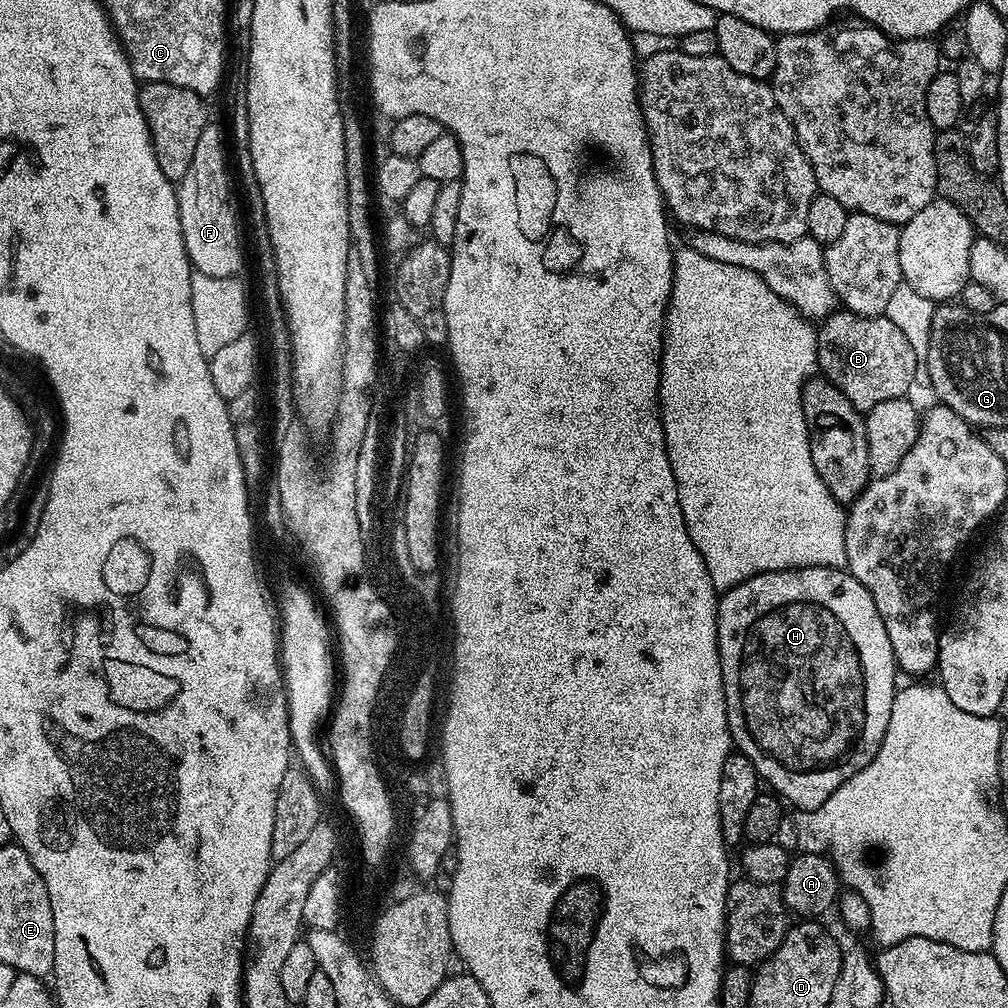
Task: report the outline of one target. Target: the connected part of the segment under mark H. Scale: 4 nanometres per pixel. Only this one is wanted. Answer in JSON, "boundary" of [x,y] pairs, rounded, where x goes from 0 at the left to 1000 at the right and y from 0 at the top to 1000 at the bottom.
{"boundary":[[[783,563],[780,567],[752,569],[713,592],[710,601],[710,632],[714,642],[714,660],[726,737],[736,749],[744,752],[755,775],[761,781],[763,778],[766,781],[763,783],[783,799],[786,797],[787,803],[801,804],[815,800],[815,796],[819,796],[819,792],[823,792],[823,788],[827,788],[827,784],[831,784],[835,776],[854,766],[871,748],[875,732],[879,728],[879,720],[883,716],[885,694],[891,686],[891,660],[883,641],[883,633],[879,629],[879,621],[871,609],[871,601],[867,601],[867,593],[844,567],[836,563]]]}

